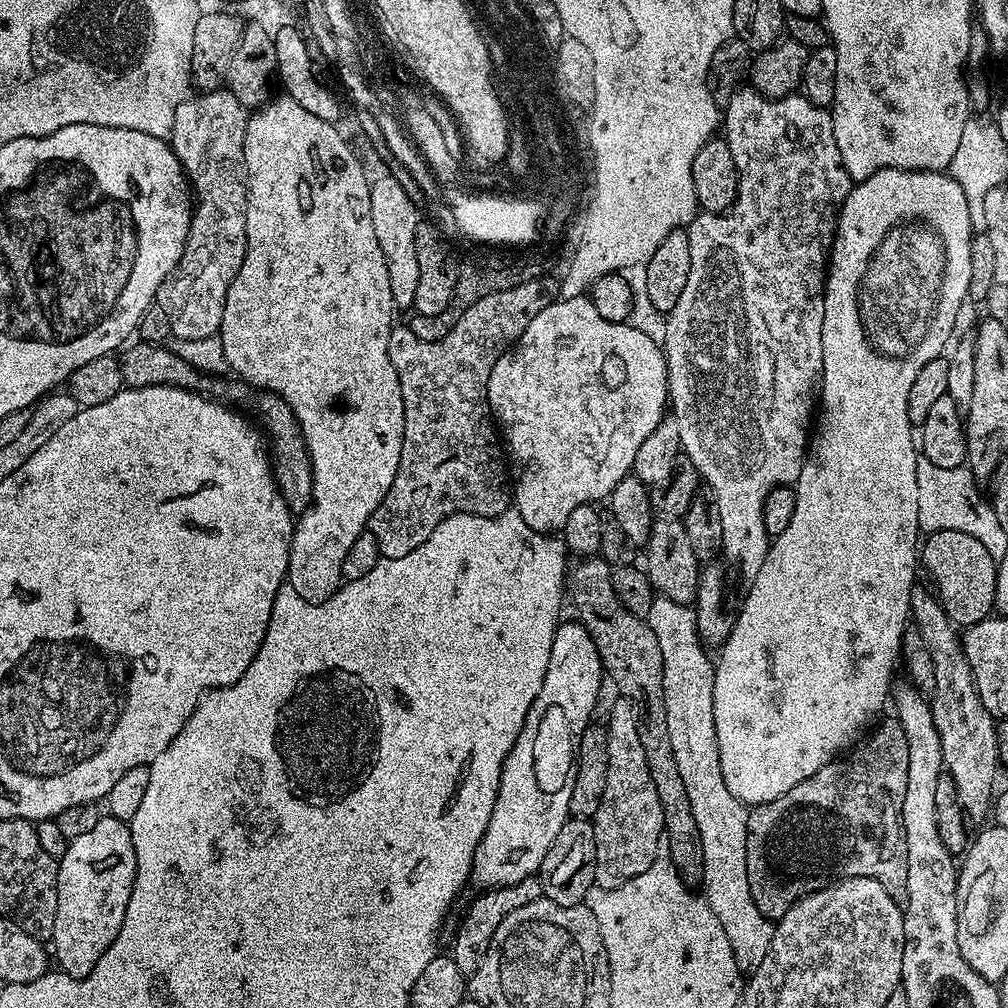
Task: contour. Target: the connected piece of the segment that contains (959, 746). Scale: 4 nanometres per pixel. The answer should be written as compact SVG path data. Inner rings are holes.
M917 586L911 594L910 616L913 625L922 635L922 642L930 653L930 662L934 668L935 685L930 690L930 703L934 726L938 730L938 742L942 744L942 758L946 775L956 783L956 793L965 817L980 820L989 815L994 800L992 783L996 780L1000 755L996 749L997 721L982 706L978 698L972 671L966 662L963 643L957 629L942 610L939 600L927 588Z

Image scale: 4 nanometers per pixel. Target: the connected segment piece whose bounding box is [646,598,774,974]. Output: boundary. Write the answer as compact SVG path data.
M663 598L653 599L650 606L650 614L647 616L647 622L650 630L654 630L654 638L658 638L658 646L662 649L662 682L664 683L664 701L666 702L666 726L670 730L670 747L674 750L674 763L678 766L678 774L682 777L682 786L686 786L686 798L690 798L690 810L694 813L694 822L698 822L698 834L702 836L702 858L704 859L704 878L702 881L702 895L707 900L710 910L714 910L714 914L718 918L718 922L722 922L722 930L726 930L726 938L730 938L730 950L734 950L734 962L740 967L741 973L751 974L755 968L762 966L762 958L766 958L766 954L770 950L770 942L772 941L773 921L762 914L762 910L758 910L758 906L752 897L750 890L750 878L746 872L746 826L748 825L749 809L738 798L734 798L734 794L730 794L730 789L726 787L726 778L722 778L722 762L718 754L718 738L714 730L714 678L716 670L714 667L713 657L708 657L705 645L700 639L700 631L698 630L698 622L696 621L695 611L689 605L675 604L673 600L665 600Z

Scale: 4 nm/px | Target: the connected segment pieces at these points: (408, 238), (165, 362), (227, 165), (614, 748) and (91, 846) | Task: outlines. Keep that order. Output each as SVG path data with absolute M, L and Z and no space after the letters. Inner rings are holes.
M387 174L371 181L370 190L370 222L374 222L374 235L378 237L378 246L382 246L382 258L386 258L386 274L390 274L390 294L393 305L397 309L412 308L414 293L418 290L418 250L414 246L414 233L418 231L418 210L416 204L410 202L406 190L398 183L398 178Z
M136 342L136 345L125 356L119 357L119 362L125 385L129 388L172 384L175 388L188 388L192 392L201 393L229 406L248 404L252 400L253 413L251 412L251 415L255 423L263 429L266 436L266 431L268 431L267 439L270 441L270 452L274 457L274 479L283 501L286 502L287 509L292 515L299 516L309 508L313 494L312 463L309 460L304 435L301 434L301 428L298 426L297 419L294 418L292 407L281 396L276 395L275 392L253 391L239 378L223 380L225 378L223 375L209 374L197 365L186 362L179 351L171 352L168 346L159 344ZM270 439L272 439L272 444Z
M221 86L213 92L189 95L174 116L170 143L194 193L194 207L182 258L156 291L155 303L166 310L172 336L180 342L210 340L219 333L226 294L246 258L248 170L244 166L244 139L249 115L249 109Z
M616 698L612 704L612 709L608 712L608 722L606 729L609 740L609 770L606 775L606 790L602 792L601 804L595 816L592 817L592 825L594 826L594 842L596 843L596 865L594 866L594 878L596 879L595 887L598 888L617 888L626 882L630 882L630 878L638 878L638 874L646 874L646 870L650 870L650 866L656 861L656 856L662 851L662 837L664 835L664 815L662 814L662 802L658 798L658 790L654 790L654 778L650 778L650 766L646 766L646 754L642 750L642 738L638 738L638 710L634 706L632 700Z
M112 816L102 817L94 830L82 834L82 838L68 841L66 854L59 857L58 863L58 910L50 948L55 963L56 960L60 963L57 964L59 971L65 972L73 980L82 980L96 971L98 958L102 958L106 949L112 946L114 938L118 938L124 917L128 915L128 903L132 897L132 888L136 885L136 844L132 840L132 829L123 820L115 820Z

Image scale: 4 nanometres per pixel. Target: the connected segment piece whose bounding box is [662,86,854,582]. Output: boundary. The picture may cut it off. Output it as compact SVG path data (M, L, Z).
M741 86L739 90L733 94L727 104L722 108L722 136L728 141L730 146L730 154L734 158L734 166L736 173L740 175L740 186L736 191L736 202L726 212L705 212L701 211L692 219L692 223L687 225L686 231L690 238L690 274L686 274L686 286L682 289L682 295L678 298L678 306L674 306L674 310L670 310L666 314L668 320L664 324L664 340L662 339L662 347L664 349L664 357L668 363L668 399L670 401L670 415L678 422L678 434L680 435L680 446L682 452L689 456L697 468L699 479L709 484L711 495L716 497L718 502L718 514L722 518L722 549L723 555L728 555L730 559L737 560L740 563L740 572L745 576L745 581L751 582L758 574L758 570L762 566L762 562L768 553L768 545L770 537L766 526L764 525L764 503L766 498L774 491L775 488L783 488L785 486L795 485L798 474L802 474L802 466L804 458L808 454L808 445L810 443L810 429L814 424L814 413L818 408L818 389L820 387L820 377L824 374L824 351L822 350L822 318L824 317L824 282L828 271L828 262L832 251L832 241L836 238L836 217L840 214L840 207L846 202L846 198L850 194L854 181L848 176L848 171L844 169L842 162L842 154L838 154L838 142L834 142L834 122L832 114L828 108L820 108L816 104L809 102L808 97L803 94L793 94L783 96L777 100L766 98L761 92L757 92L751 86Z

